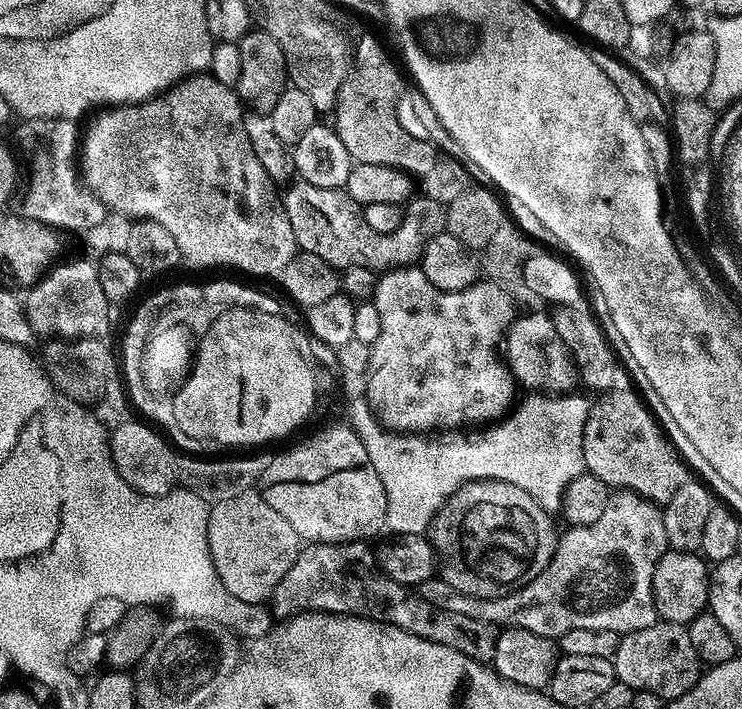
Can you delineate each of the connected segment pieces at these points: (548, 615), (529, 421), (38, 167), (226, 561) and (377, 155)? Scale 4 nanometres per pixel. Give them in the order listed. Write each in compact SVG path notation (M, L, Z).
M616 490L609 495L606 511L602 513L602 518L598 518L598 522L590 522L590 526L581 528L572 526L567 530L569 532L565 536L563 533L557 539L556 553L554 558L550 558L546 570L509 596L479 600L450 587L442 578L433 578L419 585L419 594L426 598L426 602L430 602L430 606L438 606L438 610L450 610L465 618L478 618L478 622L486 622L500 630L521 628L530 630L530 634L553 638L566 634L566 630L614 630L623 634L646 630L646 626L657 623L652 579L658 562L669 551L663 511L648 500L643 500L636 492Z
M528 394L520 405L517 403L503 418L489 423L485 432L444 430L429 436L393 432L377 420L376 413L363 395L354 397L348 404L346 420L356 431L358 438L362 438L362 446L366 446L366 454L370 454L374 470L378 470L378 478L382 478L382 490L386 490L387 531L392 531L396 536L427 533L433 518L440 513L441 506L464 484L473 480L501 480L530 494L530 498L534 498L534 502L549 514L559 513L565 492L585 471L582 434L590 404L576 395Z
M46 118L45 120L27 119L22 128L16 132L15 143L20 143L19 151L28 155L28 164L32 169L28 172L28 189L24 192L24 209L22 215L25 220L33 220L39 224L53 230L65 228L68 232L88 232L91 228L96 228L104 219L110 215L109 209L105 207L103 201L93 192L92 188L86 186L82 179L81 169L76 169L76 127L74 120L55 120Z
M253 490L238 494L238 498L211 505L208 513L208 545L214 570L222 586L226 586L226 590L230 590L234 598L260 606L271 597L278 582L286 578L286 570L294 566L302 541L298 530L294 530L294 526L290 526L290 522L286 522L286 518L282 518L282 514L278 514L278 510L274 510L274 506L270 506L270 502L266 502L266 498L262 498L259 491Z
M372 36L354 44L354 67L336 96L334 127L338 138L342 138L342 146L350 150L355 163L394 168L413 178L423 178L435 169L438 149L431 140L419 135L411 136L400 125L396 117L396 95L400 92L401 69L393 60Z

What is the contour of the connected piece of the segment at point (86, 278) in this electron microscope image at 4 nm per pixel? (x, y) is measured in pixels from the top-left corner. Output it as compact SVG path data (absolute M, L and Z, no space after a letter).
M68 260L57 268L49 267L27 292L28 297L24 296L22 300L23 306L26 318L37 337L66 340L107 337L113 309L102 292L102 285L98 282L98 270L92 260Z

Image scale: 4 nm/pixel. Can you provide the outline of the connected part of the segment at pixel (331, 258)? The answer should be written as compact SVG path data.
M296 178L283 189L282 199L286 218L294 230L300 252L309 252L332 268L343 270L350 266L366 266L377 270L407 268L415 265L426 250L426 242L446 231L448 214L445 205L425 194L413 195L404 208L404 217L394 234L374 234L366 226L364 209L343 188L310 186L310 182Z

